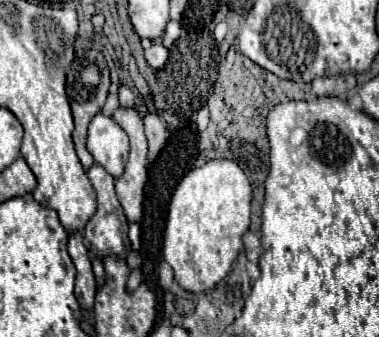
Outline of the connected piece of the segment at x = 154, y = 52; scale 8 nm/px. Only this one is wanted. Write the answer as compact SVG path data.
M155 42L151 44L147 50L145 50L145 58L147 58L147 64L153 68L153 70L159 70L163 68L163 64L167 62L167 48L161 44L161 42Z

